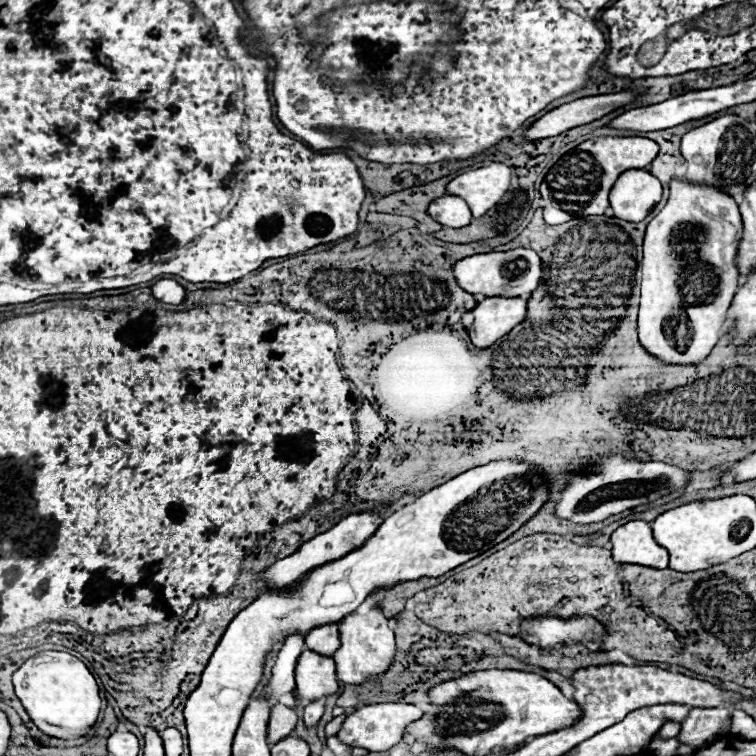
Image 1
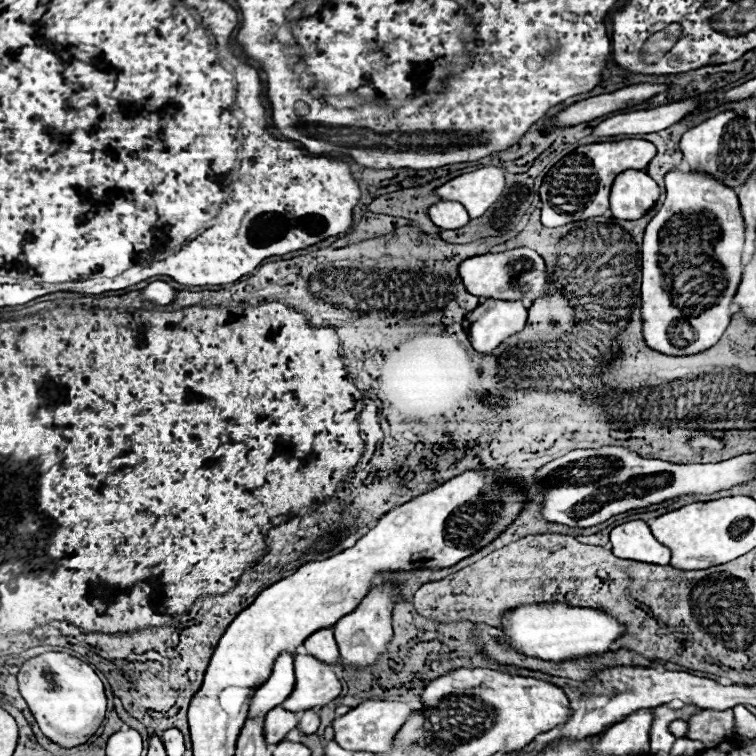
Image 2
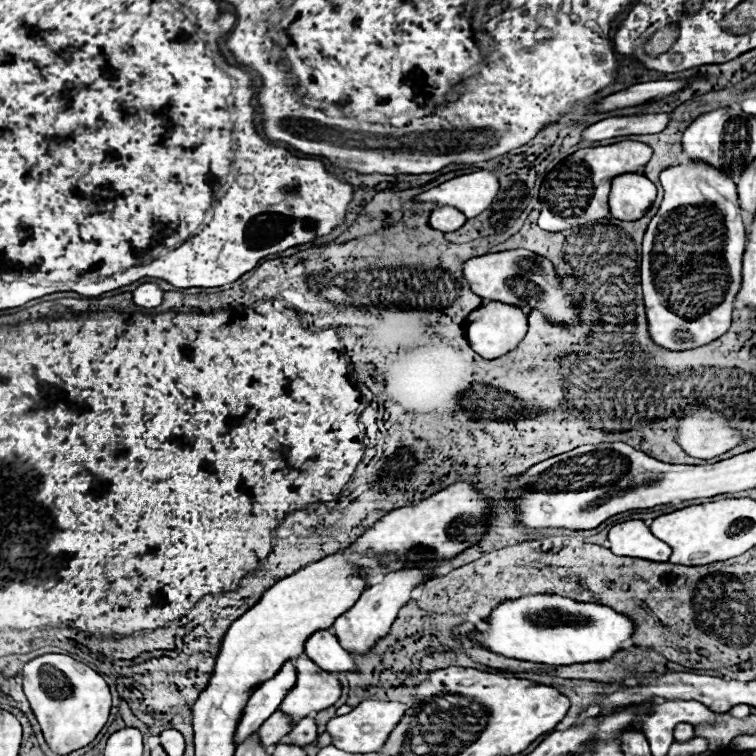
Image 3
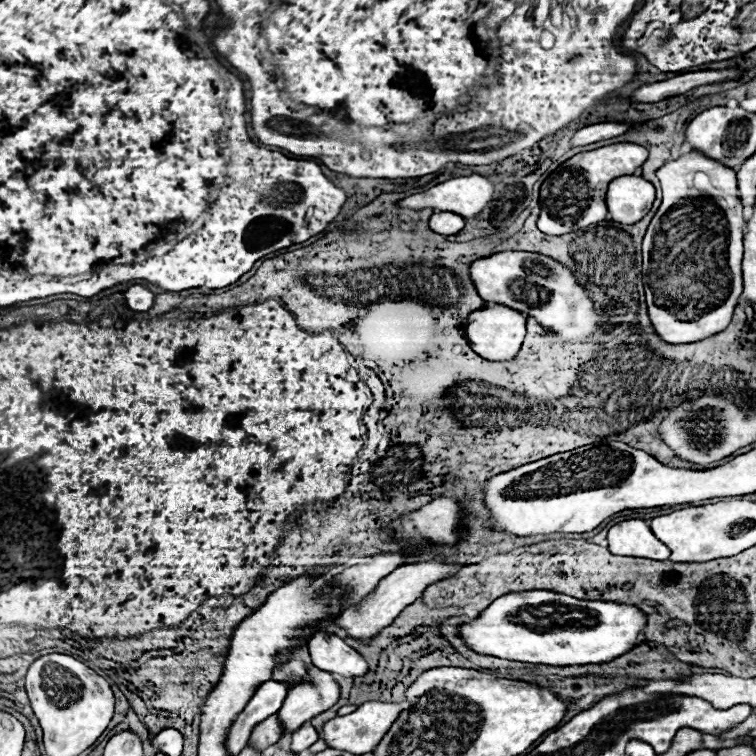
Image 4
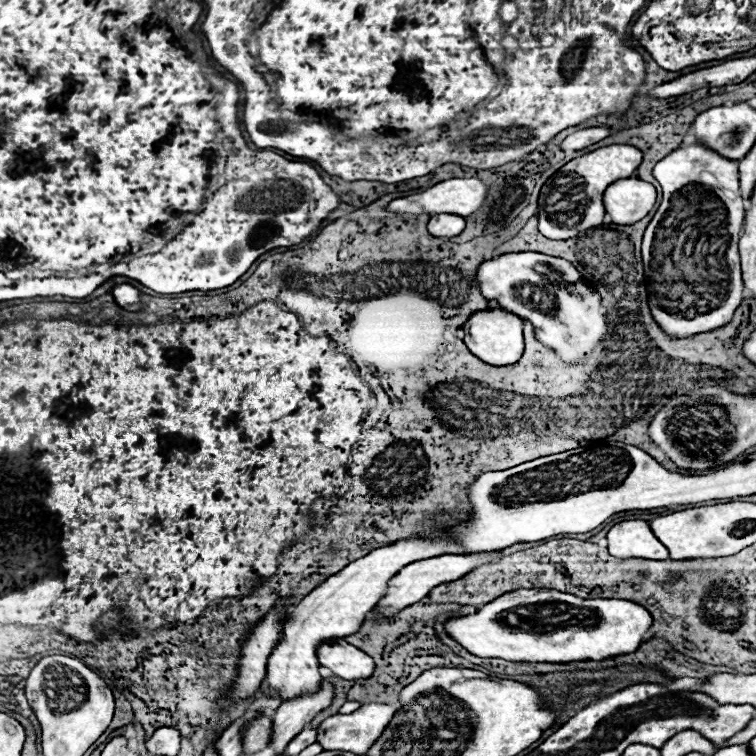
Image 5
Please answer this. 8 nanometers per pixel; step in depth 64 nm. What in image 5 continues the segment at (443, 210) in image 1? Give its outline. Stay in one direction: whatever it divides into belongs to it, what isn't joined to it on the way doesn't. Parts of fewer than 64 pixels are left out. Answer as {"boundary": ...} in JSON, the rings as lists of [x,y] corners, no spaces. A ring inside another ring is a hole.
{"boundary":[[[434,214],[430,216],[428,222],[428,232],[436,238],[454,238],[464,230],[464,218],[462,216],[452,216],[452,214]]]}

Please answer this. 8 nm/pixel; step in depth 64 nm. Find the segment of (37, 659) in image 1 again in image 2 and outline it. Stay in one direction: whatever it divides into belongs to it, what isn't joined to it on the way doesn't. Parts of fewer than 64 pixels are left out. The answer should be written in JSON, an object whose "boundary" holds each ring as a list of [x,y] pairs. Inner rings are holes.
{"boundary":[[[44,652],[26,660],[18,672],[20,694],[46,738],[62,748],[86,744],[100,728],[108,698],[98,674],[82,660],[64,652]]]}

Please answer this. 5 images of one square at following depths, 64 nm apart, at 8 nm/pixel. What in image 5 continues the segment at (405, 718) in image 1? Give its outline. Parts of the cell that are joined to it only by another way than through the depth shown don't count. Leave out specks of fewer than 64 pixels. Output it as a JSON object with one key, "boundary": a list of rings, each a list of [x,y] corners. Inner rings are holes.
{"boundary":[[[364,704],[358,710],[350,714],[334,714],[326,718],[316,730],[318,730],[318,740],[324,750],[344,750],[352,754],[366,754],[368,748],[376,742],[376,738],[382,734],[386,724],[392,720],[394,712],[400,708],[400,704]]]}

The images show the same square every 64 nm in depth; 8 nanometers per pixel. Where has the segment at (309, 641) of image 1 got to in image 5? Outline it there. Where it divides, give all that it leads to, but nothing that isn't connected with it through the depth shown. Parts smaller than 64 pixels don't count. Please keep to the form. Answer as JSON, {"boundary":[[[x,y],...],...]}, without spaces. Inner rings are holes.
{"boundary":[[[330,640],[328,644],[320,646],[318,656],[324,668],[344,680],[364,680],[376,670],[372,656],[348,644],[346,640]]]}

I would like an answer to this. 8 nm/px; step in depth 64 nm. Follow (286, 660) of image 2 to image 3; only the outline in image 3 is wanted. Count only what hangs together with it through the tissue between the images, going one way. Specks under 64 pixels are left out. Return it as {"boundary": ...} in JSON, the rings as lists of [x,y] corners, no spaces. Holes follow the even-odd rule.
{"boundary":[[[288,660],[280,672],[266,680],[264,684],[260,684],[254,694],[250,696],[242,718],[236,726],[236,734],[234,734],[234,744],[242,744],[244,738],[248,738],[250,734],[254,734],[260,724],[264,720],[268,720],[268,716],[272,716],[272,712],[276,712],[284,700],[284,696],[288,694],[288,690],[292,690],[296,684],[296,668],[294,664]]]}

